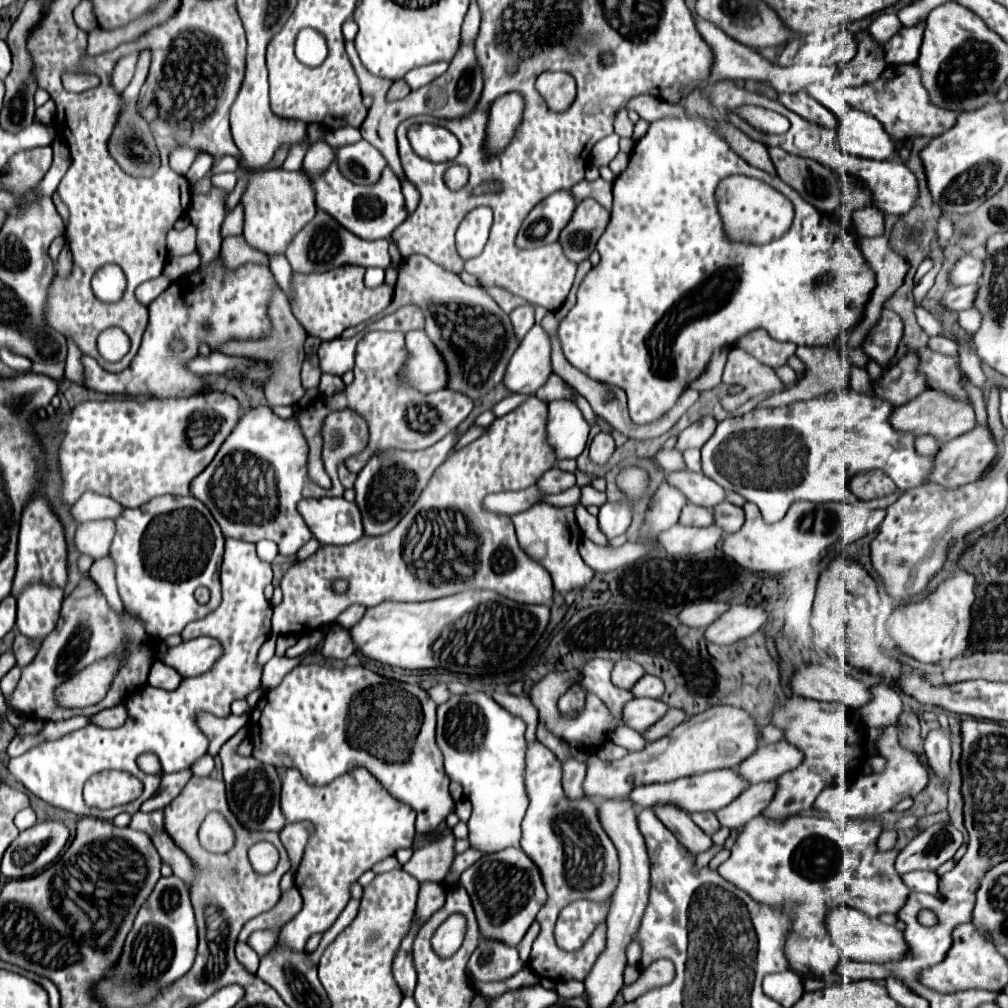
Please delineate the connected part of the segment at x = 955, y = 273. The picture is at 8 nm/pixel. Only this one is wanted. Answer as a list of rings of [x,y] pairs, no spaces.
[[[964,256],[958,260],[950,274],[950,284],[952,286],[962,286],[962,284],[976,284],[984,272],[984,260],[972,260],[970,256]]]

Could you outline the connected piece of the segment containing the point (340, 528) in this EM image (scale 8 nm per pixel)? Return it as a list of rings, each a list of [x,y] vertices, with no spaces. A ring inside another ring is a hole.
[[[308,498],[298,504],[298,512],[320,544],[342,546],[364,536],[360,510],[346,498]]]

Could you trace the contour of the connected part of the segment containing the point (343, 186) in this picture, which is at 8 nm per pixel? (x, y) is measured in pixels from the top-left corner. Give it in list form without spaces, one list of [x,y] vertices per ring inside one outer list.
[[[336,160],[322,174],[312,174],[306,168],[302,168],[302,172],[308,176],[316,194],[316,208],[332,216],[340,226],[344,226],[358,238],[390,238],[394,228],[408,218],[408,210],[404,206],[404,196],[400,190],[400,180],[390,168],[384,170],[384,186],[354,186],[348,178],[342,176]]]

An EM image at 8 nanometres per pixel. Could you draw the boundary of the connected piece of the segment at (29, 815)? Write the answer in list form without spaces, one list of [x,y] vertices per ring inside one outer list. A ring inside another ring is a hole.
[[[26,808],[26,810],[22,810],[22,812],[16,816],[16,826],[18,826],[18,830],[26,830],[26,828],[30,828],[30,826],[34,826],[34,824],[36,824],[36,814],[34,814],[32,808]]]

